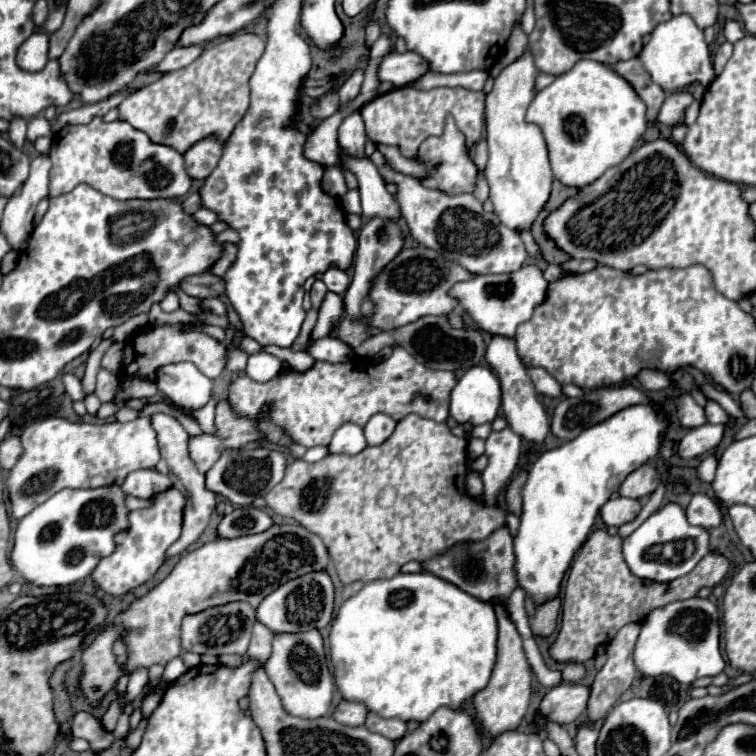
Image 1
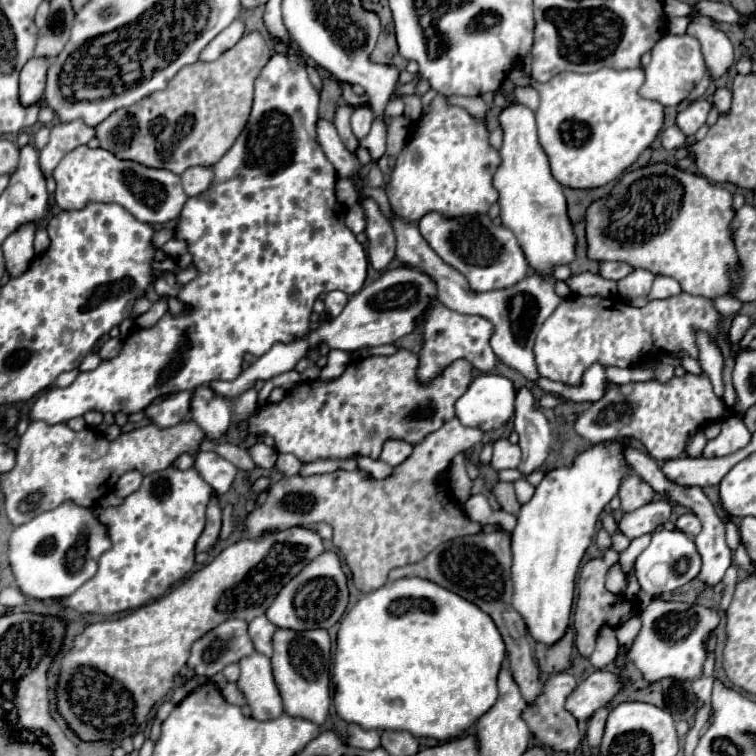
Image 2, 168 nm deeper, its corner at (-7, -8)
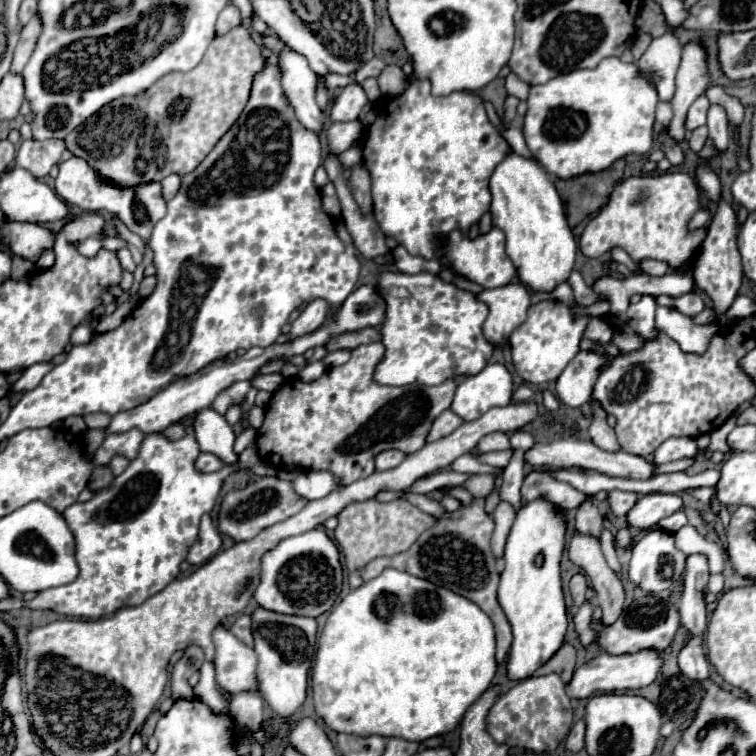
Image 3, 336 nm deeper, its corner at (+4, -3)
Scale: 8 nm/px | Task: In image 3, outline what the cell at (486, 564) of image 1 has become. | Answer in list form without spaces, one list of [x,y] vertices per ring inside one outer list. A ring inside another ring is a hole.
[[[474,498],[470,504],[460,504],[454,512],[444,512],[436,518],[436,524],[420,534],[420,538],[406,550],[394,556],[376,558],[360,568],[360,578],[366,582],[376,578],[384,568],[404,570],[412,576],[430,580],[436,586],[448,588],[472,602],[476,602],[494,622],[496,628],[496,660],[502,664],[512,644],[510,624],[496,600],[500,576],[496,572],[496,560],[490,552],[490,536],[494,532],[494,520],[484,510],[484,498]]]

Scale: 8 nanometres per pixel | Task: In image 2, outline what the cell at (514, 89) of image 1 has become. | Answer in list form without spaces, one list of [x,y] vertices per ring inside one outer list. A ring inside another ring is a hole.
[[[507,105],[499,113],[499,125],[503,129],[503,145],[493,187],[499,191],[501,221],[515,233],[529,265],[549,275],[555,265],[569,265],[575,259],[575,235],[567,217],[563,187],[551,175],[547,153],[539,147],[535,113],[527,105]]]

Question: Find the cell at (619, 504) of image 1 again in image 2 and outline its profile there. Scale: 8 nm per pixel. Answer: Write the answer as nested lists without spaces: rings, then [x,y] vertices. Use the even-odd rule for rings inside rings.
[[[651,501],[635,511],[623,513],[619,525],[619,531],[627,535],[629,539],[641,537],[645,533],[653,533],[657,527],[667,523],[671,517],[671,503],[669,501]]]

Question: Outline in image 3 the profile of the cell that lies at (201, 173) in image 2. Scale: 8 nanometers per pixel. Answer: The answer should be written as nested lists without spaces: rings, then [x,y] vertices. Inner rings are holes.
[[[170,174],[170,176],[166,176],[166,178],[160,182],[160,186],[162,186],[162,196],[164,196],[166,202],[176,196],[176,192],[178,192],[178,188],[180,188],[180,180],[182,180],[182,178],[180,178],[178,174]]]

